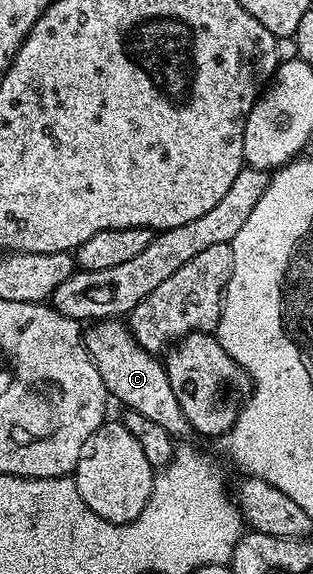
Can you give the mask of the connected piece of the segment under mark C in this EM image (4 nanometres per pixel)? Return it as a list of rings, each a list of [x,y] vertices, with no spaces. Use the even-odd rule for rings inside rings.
[[[102,319],[90,327],[93,328],[84,332],[85,347],[95,369],[99,369],[99,377],[103,377],[103,385],[110,396],[114,400],[118,399],[122,408],[143,413],[143,417],[163,425],[163,429],[167,429],[171,436],[190,434],[187,417],[183,409],[179,409],[179,401],[175,401],[171,381],[167,381],[164,362],[154,352],[143,349],[121,319]]]

